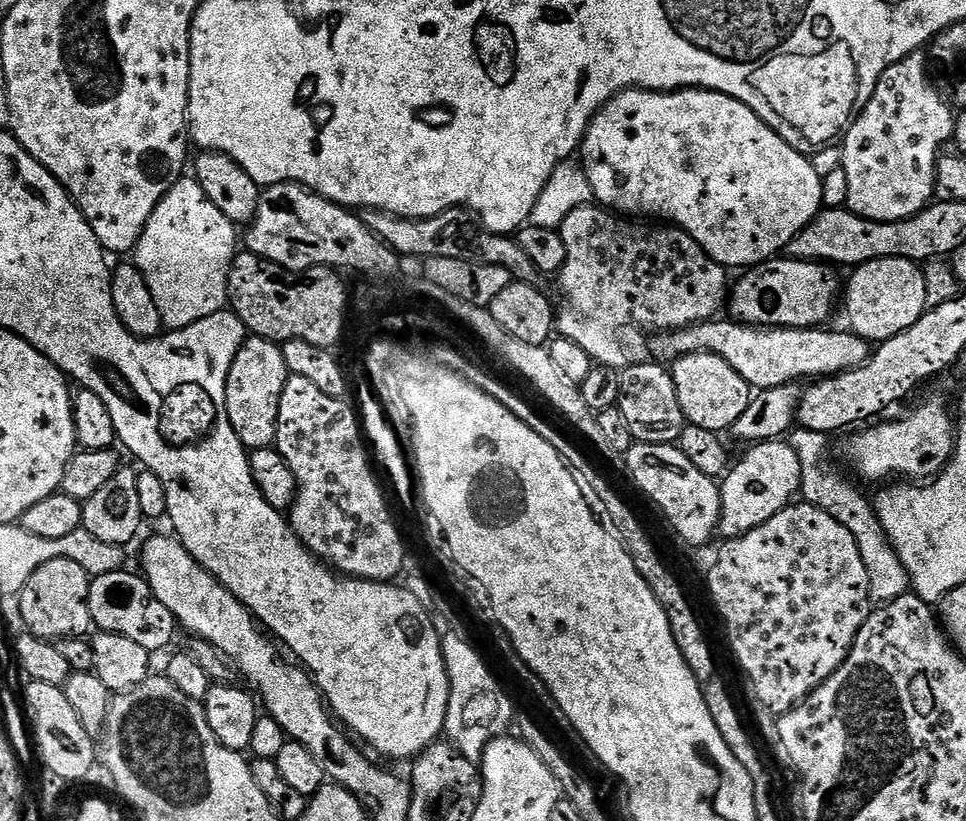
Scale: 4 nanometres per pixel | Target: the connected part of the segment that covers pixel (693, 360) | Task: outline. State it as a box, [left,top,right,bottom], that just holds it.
[670,354,754,434]

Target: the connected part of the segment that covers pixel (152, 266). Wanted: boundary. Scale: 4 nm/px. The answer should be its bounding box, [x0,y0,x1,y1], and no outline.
[134,178,238,330]

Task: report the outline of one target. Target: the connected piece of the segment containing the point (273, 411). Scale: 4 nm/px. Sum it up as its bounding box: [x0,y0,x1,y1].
[226,335,290,448]

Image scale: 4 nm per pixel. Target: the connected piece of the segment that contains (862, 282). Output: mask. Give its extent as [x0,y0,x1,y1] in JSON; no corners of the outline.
[846,258,926,342]

